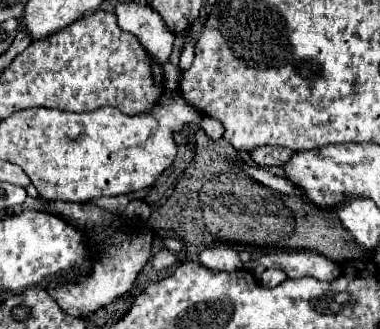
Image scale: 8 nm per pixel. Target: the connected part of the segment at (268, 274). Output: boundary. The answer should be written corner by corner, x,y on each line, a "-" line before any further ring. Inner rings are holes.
265,269
259,277
259,283
263,287
277,287
279,283
283,283
287,279
287,275
283,275
283,271
279,269

